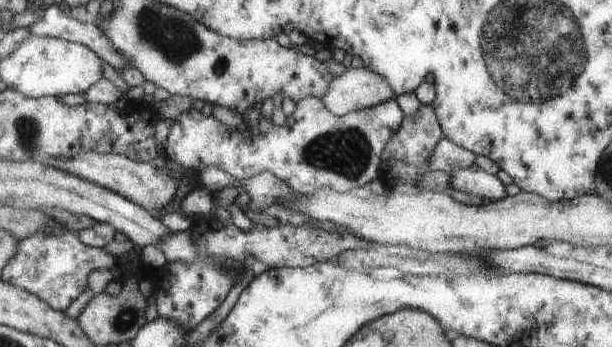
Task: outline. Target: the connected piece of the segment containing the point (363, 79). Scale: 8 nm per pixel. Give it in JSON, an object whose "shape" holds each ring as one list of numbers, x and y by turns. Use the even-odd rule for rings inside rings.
{"shape":[[349,67,334,78,320,99,335,116,340,117,394,98,395,92,382,76,364,67]]}

